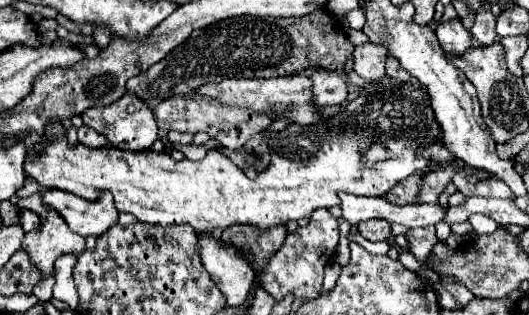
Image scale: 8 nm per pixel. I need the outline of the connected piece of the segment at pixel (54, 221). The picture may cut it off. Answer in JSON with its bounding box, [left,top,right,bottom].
[23,210,85,280]

